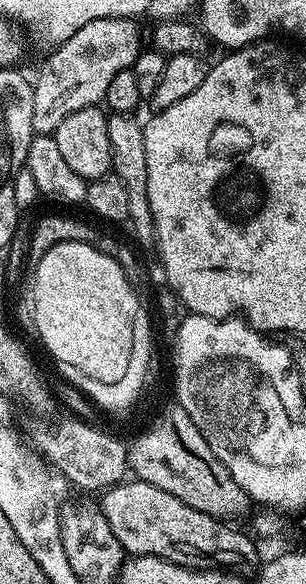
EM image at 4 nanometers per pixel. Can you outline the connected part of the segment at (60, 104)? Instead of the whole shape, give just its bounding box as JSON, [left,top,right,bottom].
[31,16,143,134]

